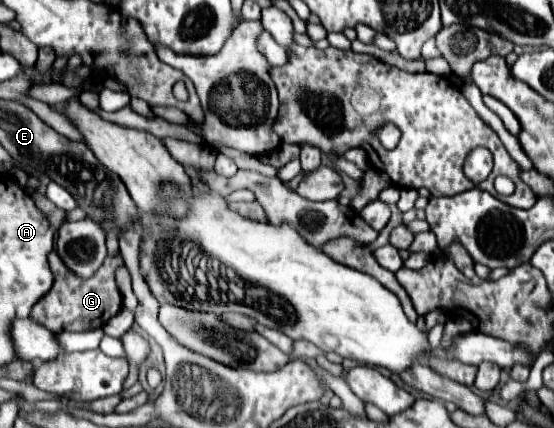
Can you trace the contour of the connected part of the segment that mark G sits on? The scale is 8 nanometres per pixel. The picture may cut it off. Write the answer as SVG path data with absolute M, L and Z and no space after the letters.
M49 252L47 256L51 272L53 272L53 288L33 306L29 318L47 330L59 334L59 332L83 332L83 330L95 330L103 328L109 318L113 318L121 310L121 292L115 284L115 270L123 264L123 258L107 256L103 266L97 270L93 278L75 278L69 274L69 270L63 266L61 258L55 252Z

